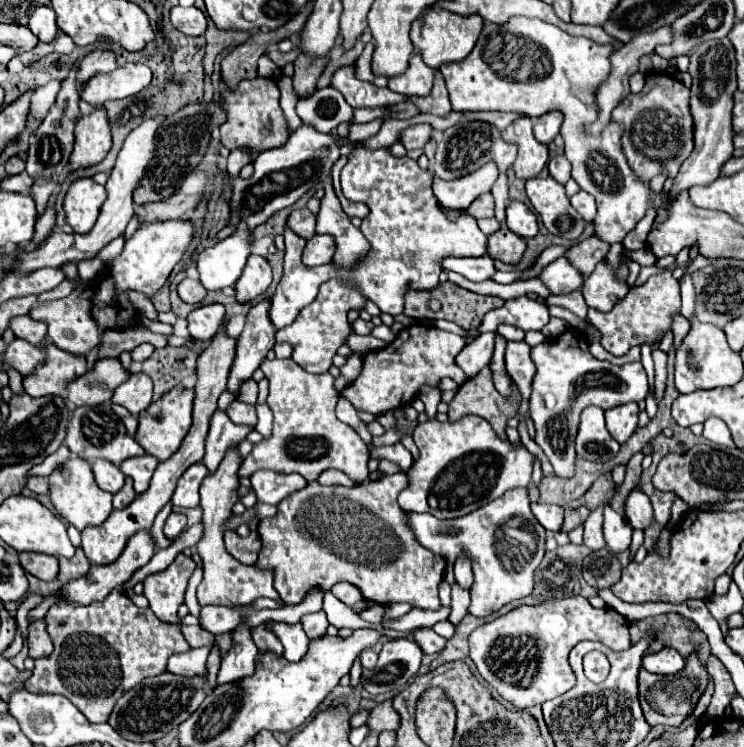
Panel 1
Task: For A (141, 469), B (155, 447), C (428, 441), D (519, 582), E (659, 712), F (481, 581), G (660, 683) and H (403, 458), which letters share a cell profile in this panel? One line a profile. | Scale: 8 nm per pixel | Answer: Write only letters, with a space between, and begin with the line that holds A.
A
B
C
D F
E G
H

